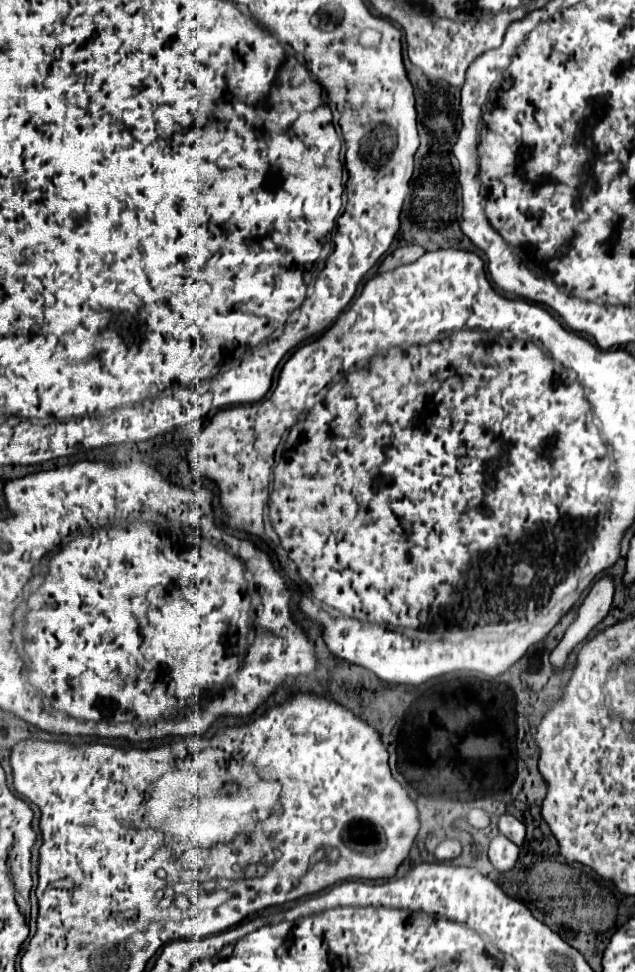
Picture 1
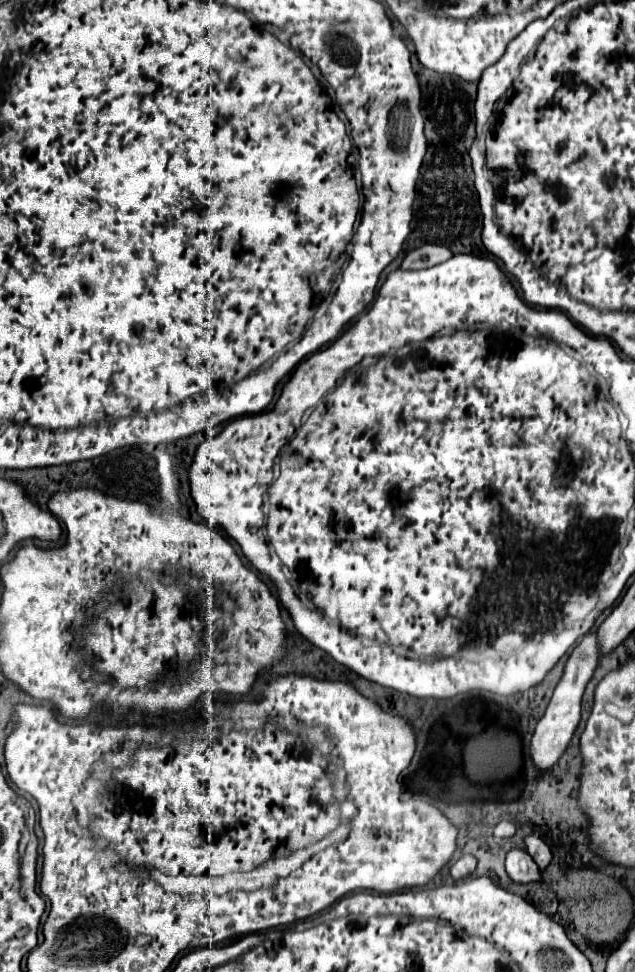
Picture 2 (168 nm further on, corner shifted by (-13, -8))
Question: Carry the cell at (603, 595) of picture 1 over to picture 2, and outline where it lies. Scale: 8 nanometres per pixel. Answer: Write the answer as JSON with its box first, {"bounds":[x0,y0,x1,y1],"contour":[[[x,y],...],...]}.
{"bounds":[531,632,599,772],"contour":[[[593,632],[587,634],[579,642],[579,646],[573,650],[573,654],[569,656],[563,678],[557,684],[553,698],[551,698],[543,718],[537,722],[533,738],[531,738],[531,760],[533,760],[533,764],[539,772],[549,770],[563,756],[569,740],[573,738],[573,732],[577,730],[577,724],[579,724],[579,718],[581,718],[581,696],[583,696],[587,682],[593,676],[593,670],[597,668],[597,662],[599,662],[597,656],[599,656],[597,654],[597,636],[593,636]]]}

